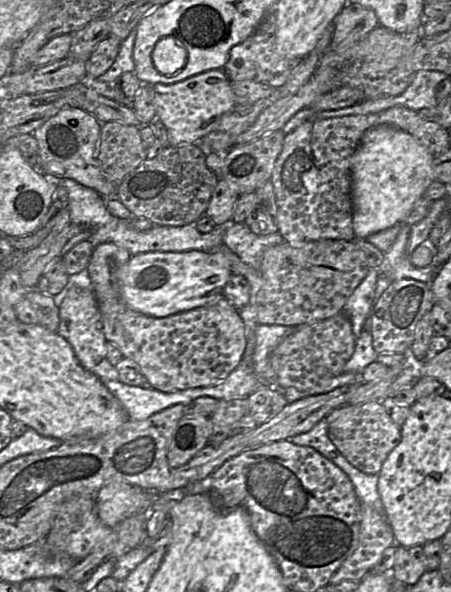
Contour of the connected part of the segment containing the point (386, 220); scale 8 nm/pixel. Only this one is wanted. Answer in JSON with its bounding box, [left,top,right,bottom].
[351,126,435,239]

